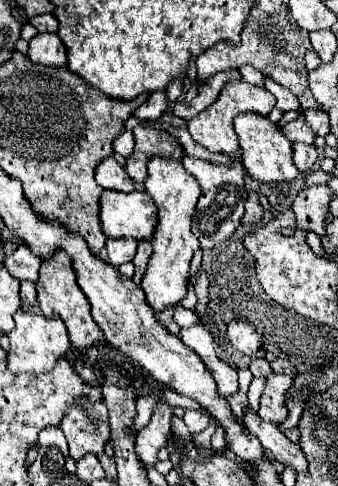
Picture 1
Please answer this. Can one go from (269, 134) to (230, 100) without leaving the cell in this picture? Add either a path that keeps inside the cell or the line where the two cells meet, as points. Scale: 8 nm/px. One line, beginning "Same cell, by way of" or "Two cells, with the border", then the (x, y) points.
Two cells, with the border (238, 157), (240, 154), (240, 145), (237, 134), (235, 133), (234, 120), (239, 115), (241, 115), (241, 113), (257, 113), (257, 115), (268, 117)

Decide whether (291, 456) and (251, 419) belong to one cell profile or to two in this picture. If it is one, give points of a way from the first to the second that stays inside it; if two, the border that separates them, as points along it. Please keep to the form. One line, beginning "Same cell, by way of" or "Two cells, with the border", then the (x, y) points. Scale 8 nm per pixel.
Same cell, by way of (259, 432)

